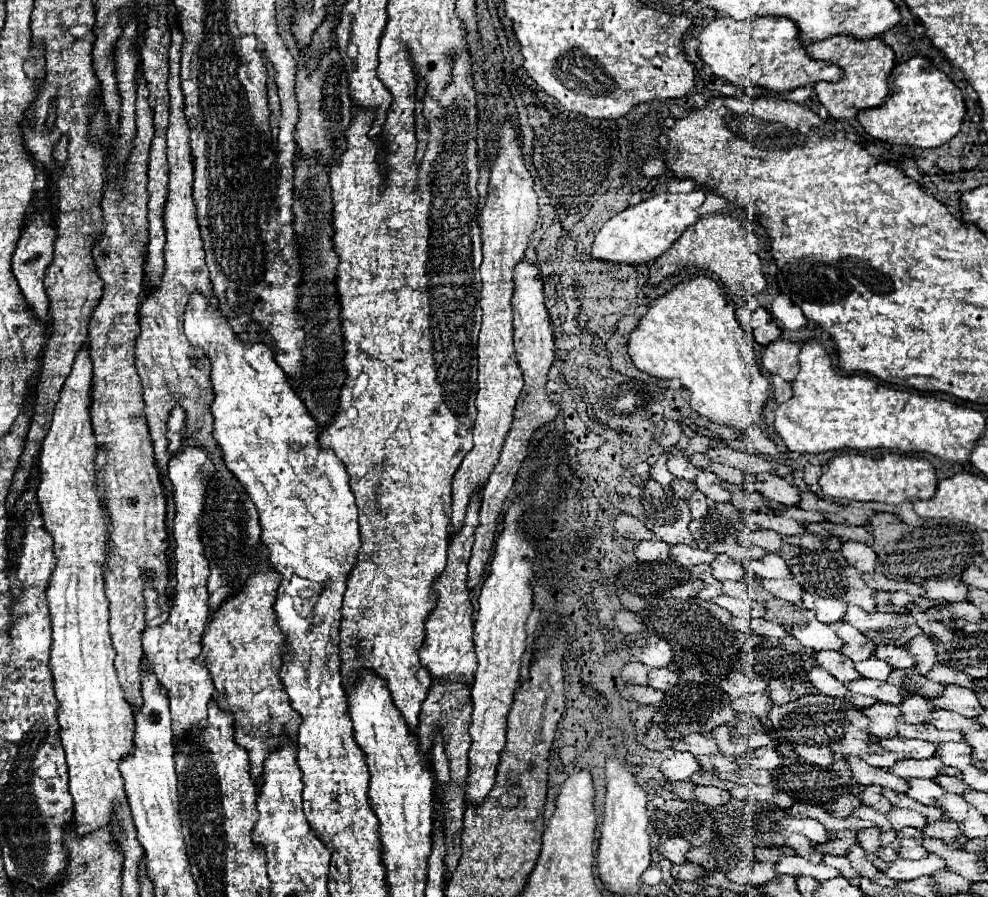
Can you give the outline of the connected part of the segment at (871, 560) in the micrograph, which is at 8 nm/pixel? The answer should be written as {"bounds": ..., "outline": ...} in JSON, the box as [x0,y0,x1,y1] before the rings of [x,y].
{"bounds":[842,542,878,572],"outline":[[[844,542],[842,554],[854,568],[860,568],[860,572],[874,572],[878,566],[878,556],[868,544],[860,542]]]}

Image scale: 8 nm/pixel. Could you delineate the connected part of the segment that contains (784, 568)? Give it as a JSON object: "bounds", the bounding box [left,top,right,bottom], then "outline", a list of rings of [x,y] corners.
{"bounds":[744,554,792,580],"outline":[[[766,554],[760,560],[752,560],[744,564],[748,574],[760,576],[760,578],[782,578],[782,580],[790,580],[792,578],[792,570],[786,564],[786,560],[778,554]]]}

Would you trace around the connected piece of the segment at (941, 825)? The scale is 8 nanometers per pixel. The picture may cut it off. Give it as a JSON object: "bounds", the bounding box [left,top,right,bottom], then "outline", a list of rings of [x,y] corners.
{"bounds":[922,820,968,848],"outline":[[[952,820],[930,822],[922,832],[924,832],[924,836],[944,840],[950,846],[960,846],[962,848],[968,842],[968,838],[960,832],[960,824],[958,822],[952,822]]]}

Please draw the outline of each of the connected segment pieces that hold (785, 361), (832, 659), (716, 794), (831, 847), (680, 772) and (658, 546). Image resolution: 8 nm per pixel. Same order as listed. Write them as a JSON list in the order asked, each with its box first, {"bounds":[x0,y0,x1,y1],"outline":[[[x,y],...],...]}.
[{"bounds":[762,340,798,382],"outline":[[[786,340],[770,342],[762,352],[762,366],[768,374],[778,374],[780,378],[792,382],[798,374],[798,344]]]},{"bounds":[816,652,860,682],"outline":[[[818,652],[816,660],[826,672],[830,672],[832,676],[836,676],[842,682],[850,682],[850,680],[860,678],[854,668],[854,662],[840,652]]]},{"bounds":[696,786,732,806],"outline":[[[698,786],[696,788],[696,800],[704,802],[706,806],[721,806],[730,802],[732,796],[730,792],[722,790],[722,788],[714,788],[714,786]]]},{"bounds":[816,832,858,854],"outline":[[[836,832],[836,834],[830,834],[830,840],[826,844],[818,844],[816,848],[824,854],[848,854],[850,846],[858,844],[858,838],[854,836],[856,832]]]},{"bounds":[660,752,700,780],"outline":[[[676,752],[672,758],[666,758],[662,762],[660,770],[664,772],[666,778],[688,780],[694,772],[700,770],[700,764],[698,764],[698,758],[692,756],[690,752]]]},{"bounds":[636,540,670,562],"outline":[[[650,540],[650,542],[638,542],[636,546],[636,556],[644,562],[654,562],[654,560],[668,560],[670,558],[670,546],[662,540]]]}]

